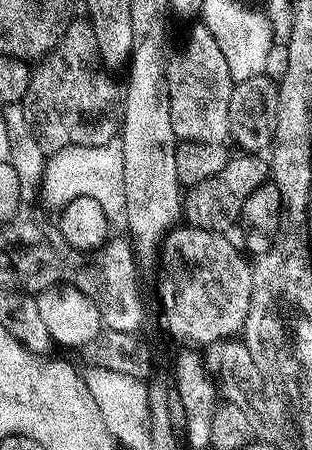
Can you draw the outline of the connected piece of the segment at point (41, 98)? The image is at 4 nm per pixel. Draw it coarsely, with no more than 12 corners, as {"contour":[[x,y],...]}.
{"contour":[[86,21],[32,69],[22,108],[48,155],[121,130]]}

